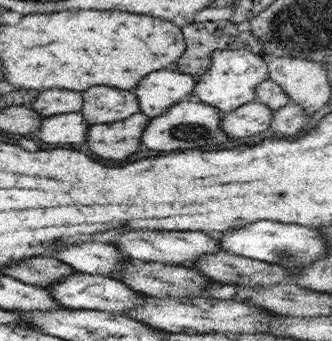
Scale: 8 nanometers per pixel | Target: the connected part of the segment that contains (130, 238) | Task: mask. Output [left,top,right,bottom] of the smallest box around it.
[116,231,221,266]

